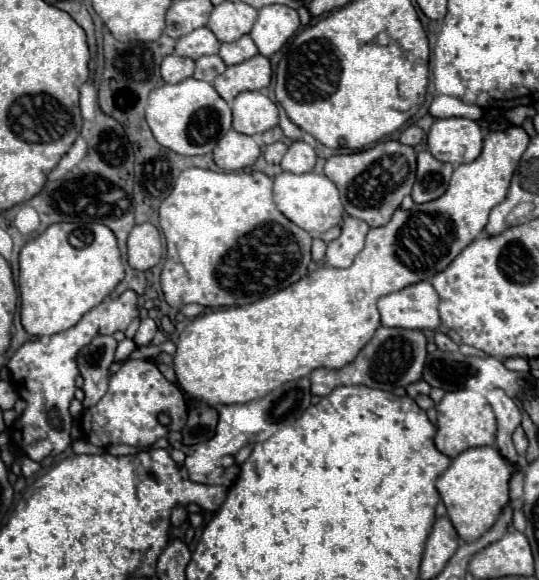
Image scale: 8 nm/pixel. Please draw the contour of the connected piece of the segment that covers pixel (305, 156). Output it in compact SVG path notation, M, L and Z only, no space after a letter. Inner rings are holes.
M294 141L280 163L280 167L288 173L308 173L314 169L314 165L316 165L314 147L310 147L304 141Z

